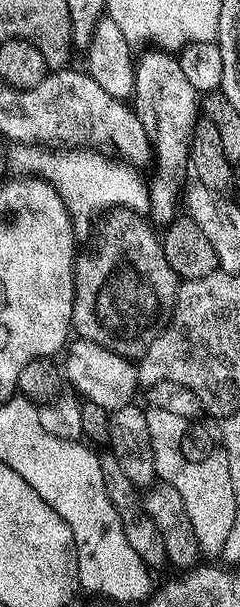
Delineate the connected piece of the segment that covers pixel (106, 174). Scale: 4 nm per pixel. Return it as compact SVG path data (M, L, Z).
M99 149L60 151L63 151L60 155L37 156L35 167L39 171L36 172L55 188L67 211L71 230L80 240L86 241L91 238L93 220L99 210L102 212L113 207L128 207L131 211L150 212L148 186L145 184L144 176L142 179L132 164L120 161L118 158L110 159L109 156L102 155L99 152L102 150Z

